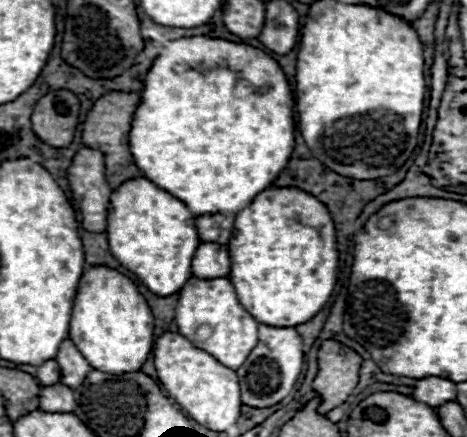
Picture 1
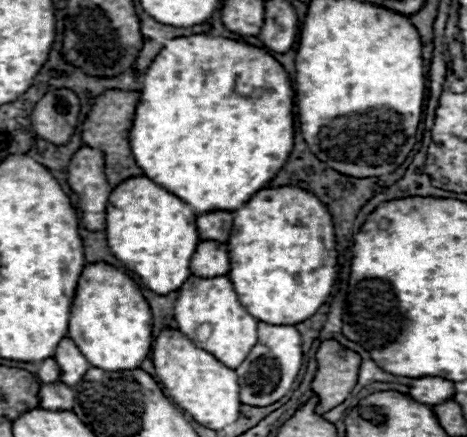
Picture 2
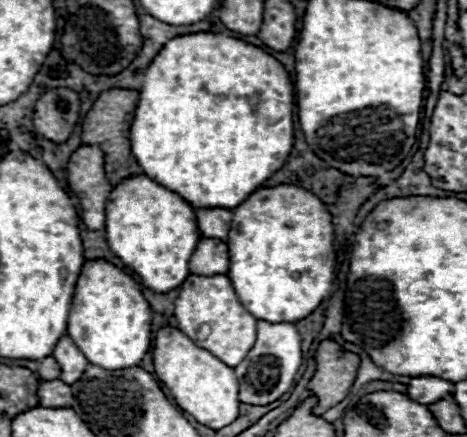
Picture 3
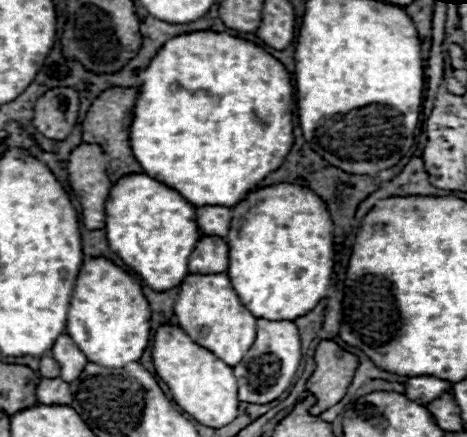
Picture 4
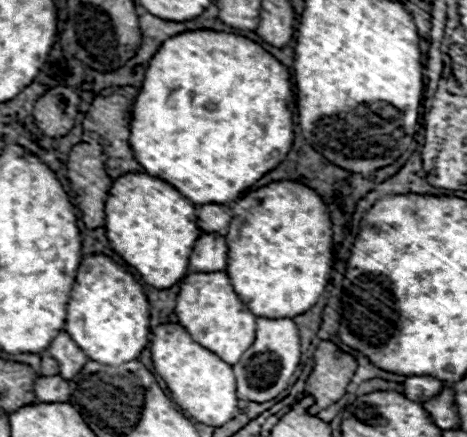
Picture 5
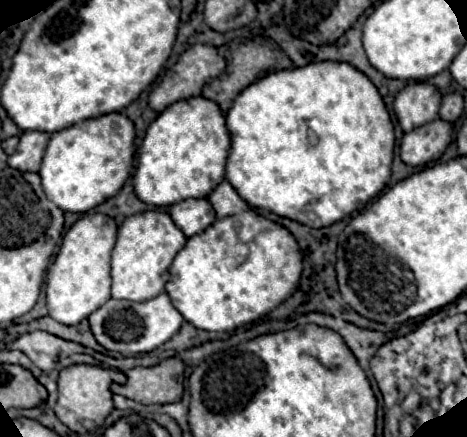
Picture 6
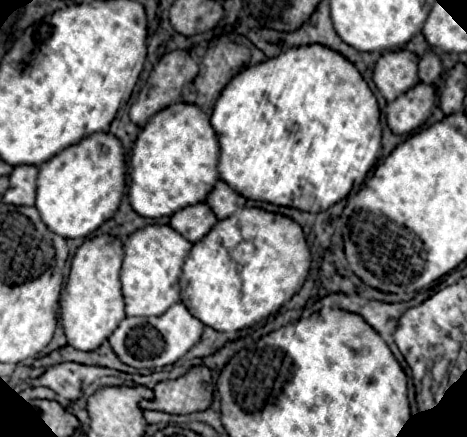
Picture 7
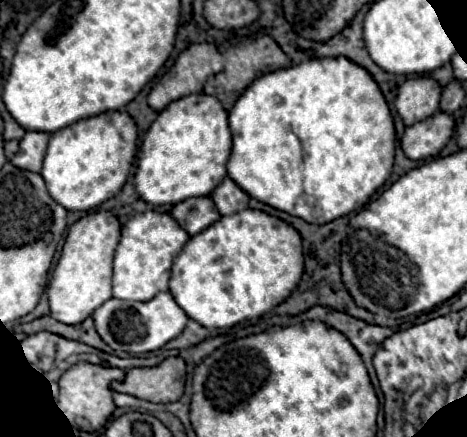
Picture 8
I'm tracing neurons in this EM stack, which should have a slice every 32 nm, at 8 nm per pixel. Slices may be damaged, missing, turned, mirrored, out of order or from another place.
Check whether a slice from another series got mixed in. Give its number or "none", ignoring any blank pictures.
none

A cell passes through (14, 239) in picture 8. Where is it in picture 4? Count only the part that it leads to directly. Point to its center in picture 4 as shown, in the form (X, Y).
(140, 432)

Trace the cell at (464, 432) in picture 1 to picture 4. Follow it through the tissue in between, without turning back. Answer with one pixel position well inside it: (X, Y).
(446, 411)

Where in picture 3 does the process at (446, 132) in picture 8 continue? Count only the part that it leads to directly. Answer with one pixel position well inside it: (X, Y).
(280, 19)

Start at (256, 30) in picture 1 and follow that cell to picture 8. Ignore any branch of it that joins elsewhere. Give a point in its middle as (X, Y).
(418, 100)

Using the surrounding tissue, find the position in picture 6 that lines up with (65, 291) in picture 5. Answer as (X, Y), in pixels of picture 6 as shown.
(81, 117)

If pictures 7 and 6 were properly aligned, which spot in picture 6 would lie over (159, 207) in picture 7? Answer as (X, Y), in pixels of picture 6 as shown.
(162, 194)

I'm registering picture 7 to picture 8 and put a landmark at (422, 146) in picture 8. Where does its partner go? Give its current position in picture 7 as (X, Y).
(408, 118)

